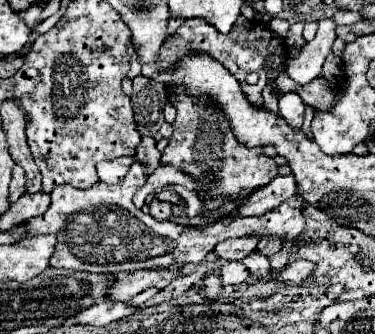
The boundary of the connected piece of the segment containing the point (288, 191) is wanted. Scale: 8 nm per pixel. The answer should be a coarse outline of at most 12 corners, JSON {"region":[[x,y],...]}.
{"region":[[276,176],[250,194],[238,218],[274,210],[296,194],[294,176]]}

